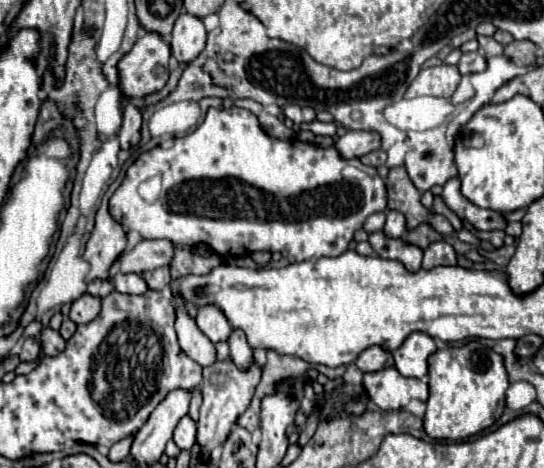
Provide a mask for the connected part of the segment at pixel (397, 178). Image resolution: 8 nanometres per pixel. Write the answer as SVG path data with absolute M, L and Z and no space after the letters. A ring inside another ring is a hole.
M393 167L387 175L387 209L397 209L407 217L407 227L415 229L421 223L431 225L437 233L443 236L453 235L455 229L443 215L421 205L421 193L411 183L405 167Z

